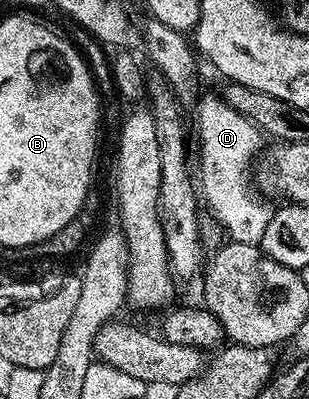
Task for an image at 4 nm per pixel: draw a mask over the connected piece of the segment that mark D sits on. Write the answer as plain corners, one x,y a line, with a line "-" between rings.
205,92
197,99
194,104
195,110
195,129
197,131
197,141
199,143
199,187
204,204
211,209
214,216
212,218
222,227
222,230
234,242
260,244
265,233
265,226
271,220
272,204
268,204
261,199
249,185
249,169
255,153
261,147
263,141
262,132
255,127
243,114
237,113
232,106
222,99
218,93

